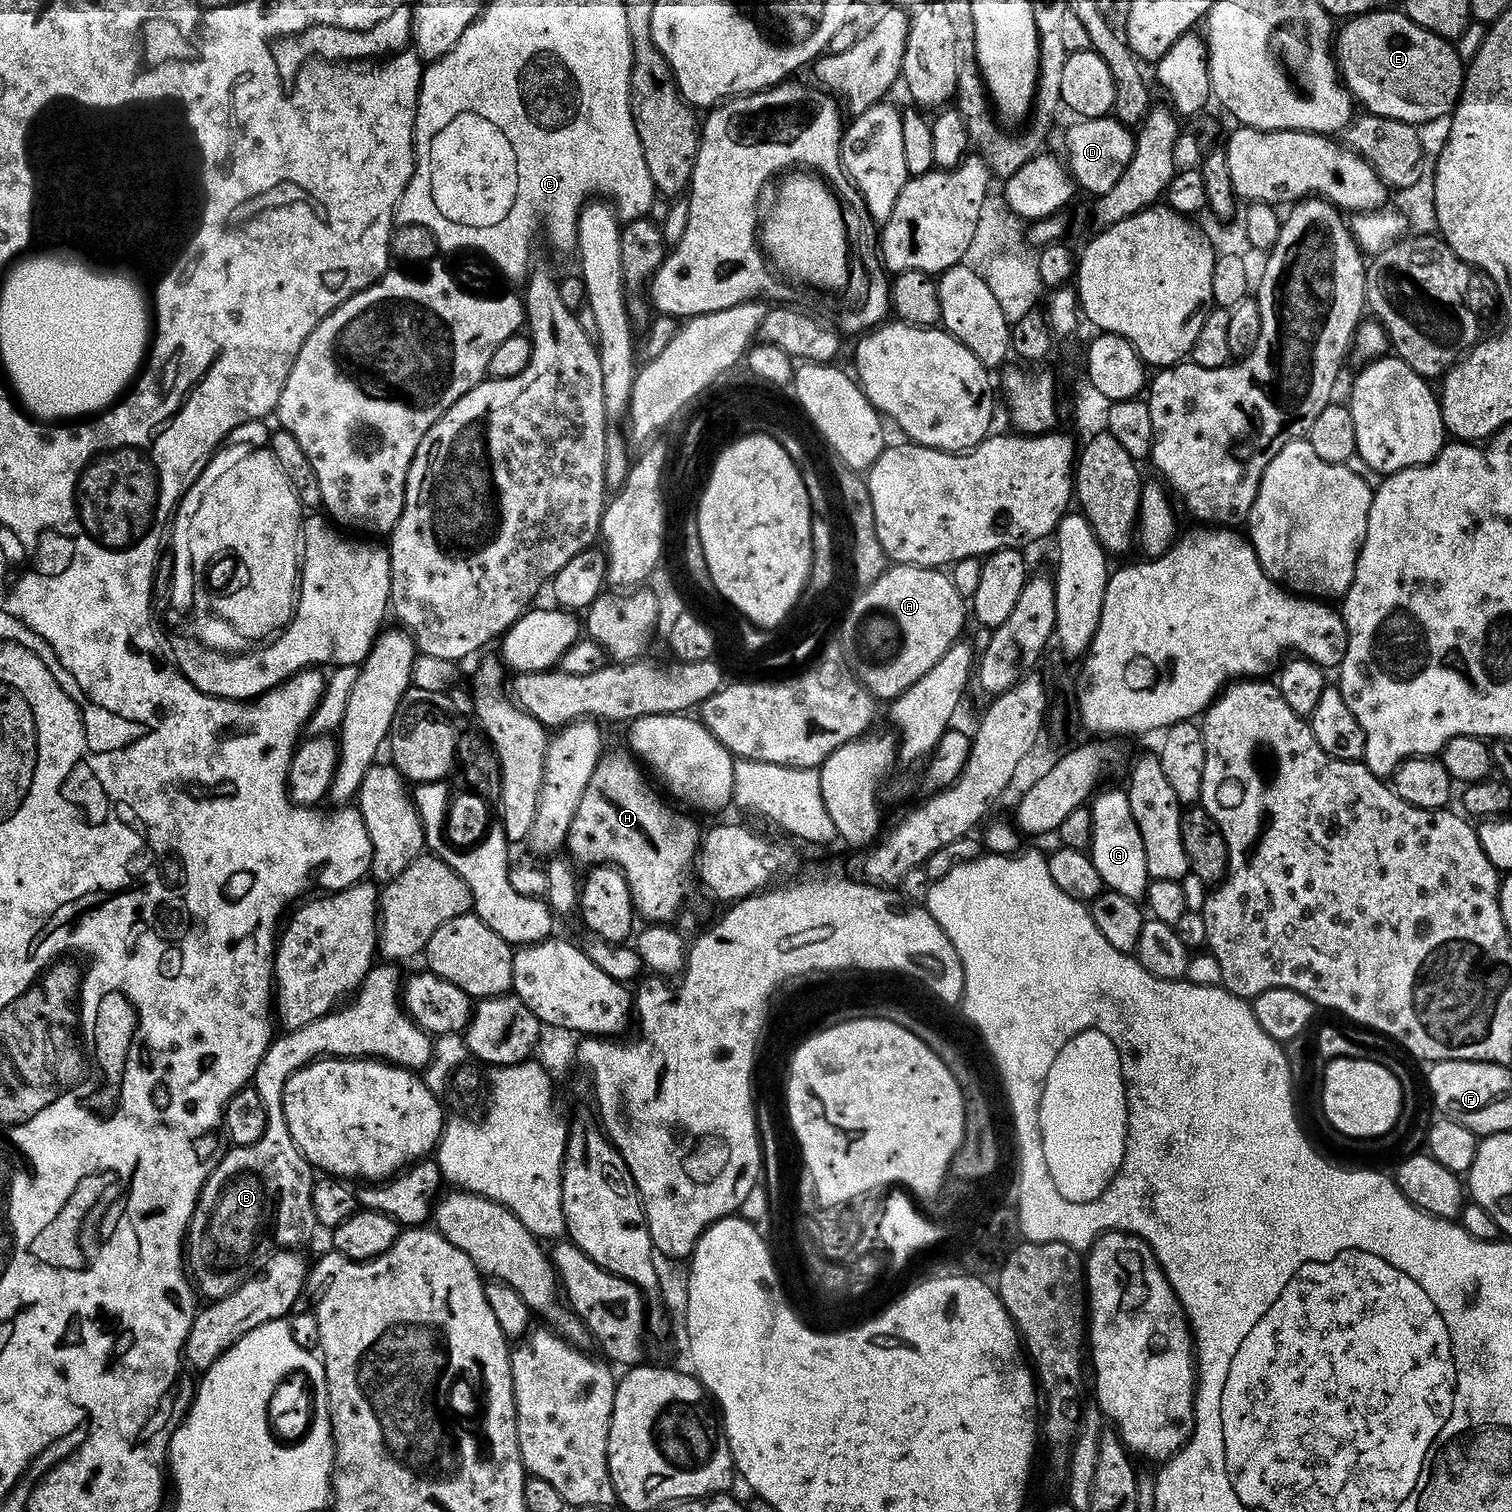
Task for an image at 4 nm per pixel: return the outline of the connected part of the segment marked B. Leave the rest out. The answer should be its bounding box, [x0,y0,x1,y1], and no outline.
[186,962,434,1301]

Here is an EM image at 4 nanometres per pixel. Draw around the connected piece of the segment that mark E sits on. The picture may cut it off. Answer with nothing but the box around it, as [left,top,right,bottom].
[1334,10,1465,126]

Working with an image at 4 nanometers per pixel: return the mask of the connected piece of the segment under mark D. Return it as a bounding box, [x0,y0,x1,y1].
[1063,115,1136,197]

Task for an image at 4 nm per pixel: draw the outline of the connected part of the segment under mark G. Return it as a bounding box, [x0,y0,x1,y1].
[1090,787,1149,902]

